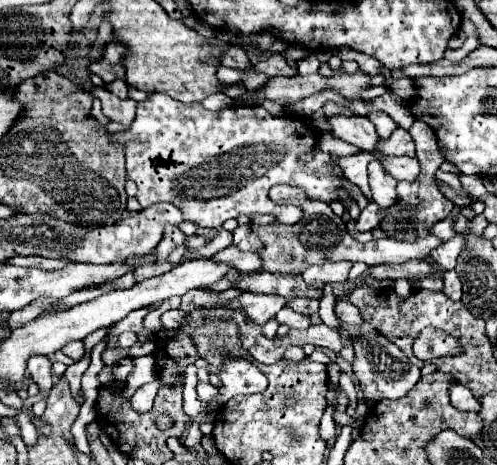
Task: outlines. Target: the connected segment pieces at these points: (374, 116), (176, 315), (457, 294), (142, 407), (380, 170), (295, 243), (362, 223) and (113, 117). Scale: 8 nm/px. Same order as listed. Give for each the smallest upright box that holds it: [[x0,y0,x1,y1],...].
[[368,109,398,139],[162,309,188,329],[444,271,462,301],[130,379,164,413],[368,161,396,207],[234,185,444,277],[356,201,380,231],[92,87,136,125]]

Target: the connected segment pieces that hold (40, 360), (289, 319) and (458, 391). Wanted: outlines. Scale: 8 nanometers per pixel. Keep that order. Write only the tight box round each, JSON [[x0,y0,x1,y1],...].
[[28,355,54,393],[274,307,310,329],[450,383,480,411]]

